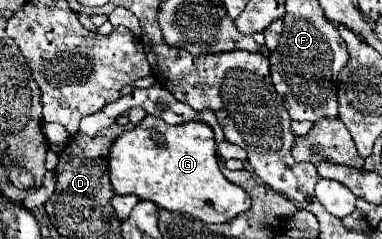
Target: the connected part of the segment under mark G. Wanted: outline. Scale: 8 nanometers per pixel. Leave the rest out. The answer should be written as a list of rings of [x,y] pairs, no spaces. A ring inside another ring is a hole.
[[[147,115],[133,131],[125,131],[115,139],[109,155],[109,177],[117,195],[137,195],[139,199],[153,201],[167,211],[189,213],[205,223],[231,221],[235,215],[251,207],[251,195],[243,187],[227,181],[221,175],[219,159],[215,151],[213,129],[201,121],[189,121],[183,125],[167,125],[163,119]]]

